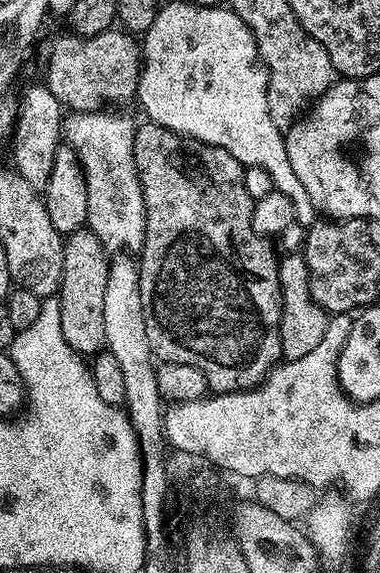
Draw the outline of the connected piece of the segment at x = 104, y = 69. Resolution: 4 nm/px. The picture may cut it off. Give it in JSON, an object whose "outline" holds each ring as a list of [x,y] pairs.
{"outline":[[[111,27],[92,37],[67,34],[54,36],[42,47],[46,57],[43,82],[63,108],[71,112],[97,112],[107,100],[124,103],[129,97],[131,100],[137,96],[141,48],[131,34],[118,27]]]}

